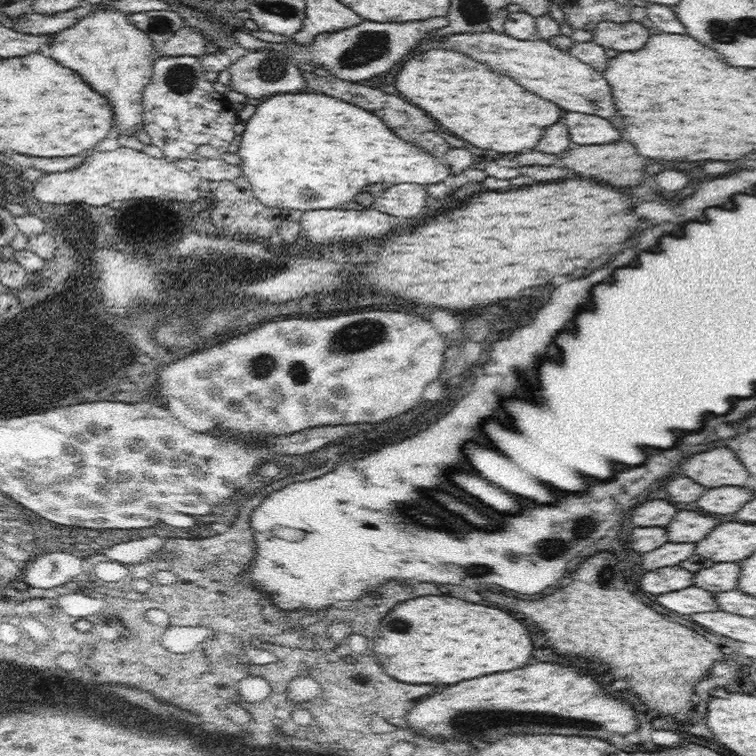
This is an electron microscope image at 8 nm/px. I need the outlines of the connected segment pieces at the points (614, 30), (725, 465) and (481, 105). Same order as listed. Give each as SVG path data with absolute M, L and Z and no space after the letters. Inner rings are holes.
M600 22L594 28L593 41L604 48L613 48L618 52L634 52L644 48L644 44L651 36L648 28L640 22Z
M713 448L696 454L694 458L682 463L682 470L685 476L706 488L718 488L724 484L744 486L748 480L744 464L728 448Z
M444 48L428 50L406 62L398 74L396 86L412 104L424 108L456 136L480 148L506 154L534 148L546 128L560 120L562 109L556 103L524 90L510 76L494 72L488 64Z

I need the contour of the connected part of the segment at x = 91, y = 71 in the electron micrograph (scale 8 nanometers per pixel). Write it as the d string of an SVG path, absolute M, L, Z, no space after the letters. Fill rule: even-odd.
M109 8L90 12L88 16L78 20L74 26L52 35L49 46L52 48L54 60L58 60L60 66L66 66L78 72L84 78L84 82L92 86L94 92L108 98L114 110L114 124L118 126L120 134L130 136L130 134L136 134L143 126L143 92L144 87L151 82L155 57L152 40L145 32L138 30L128 22L128 15L130 14L122 14L117 10L109 10Z

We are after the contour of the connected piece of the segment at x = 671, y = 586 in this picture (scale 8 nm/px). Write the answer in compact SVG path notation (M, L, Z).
M668 566L668 568L654 570L654 572L646 572L641 582L640 586L646 594L658 596L664 592L688 588L692 584L692 572L680 566Z

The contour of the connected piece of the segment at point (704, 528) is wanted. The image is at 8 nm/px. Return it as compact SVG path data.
M678 512L668 528L668 542L700 542L708 532L716 526L716 520L712 516L704 516L700 512Z

